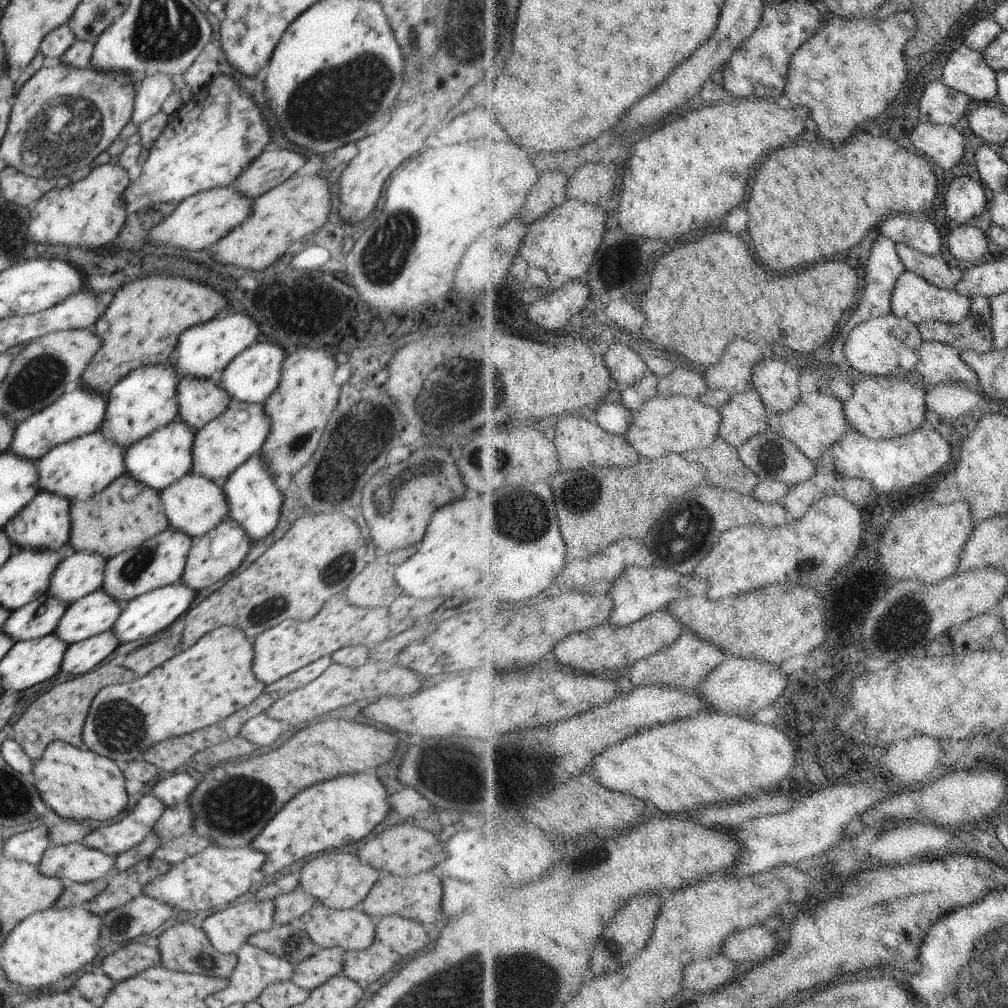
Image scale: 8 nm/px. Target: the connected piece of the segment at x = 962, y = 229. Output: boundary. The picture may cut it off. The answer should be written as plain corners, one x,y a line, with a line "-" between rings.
953,224
948,235
946,251
951,258
964,261
968,265
980,262
980,258
986,253
988,240
982,230
966,226
966,224

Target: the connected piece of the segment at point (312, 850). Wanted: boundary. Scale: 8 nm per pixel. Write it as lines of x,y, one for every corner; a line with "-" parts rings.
374,773
372,776
366,774
340,775
340,778
334,777
328,782
318,784
318,788
314,785
300,792
296,798
292,798
276,814
276,818
260,831
250,846
266,855
262,871
268,878
298,860
360,842
364,836
372,832
372,828
378,822
386,818
388,812
386,794
384,794
386,787
376,780

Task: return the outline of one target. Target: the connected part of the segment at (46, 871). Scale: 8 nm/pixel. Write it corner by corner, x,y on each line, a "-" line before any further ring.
80,842
48,847
37,868
44,876
58,877
63,882
86,883
109,878
114,863
112,855

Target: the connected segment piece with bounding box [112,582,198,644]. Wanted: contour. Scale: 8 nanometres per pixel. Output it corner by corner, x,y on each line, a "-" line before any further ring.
182,582
172,583
141,594
125,604
112,630
117,634
120,644
150,638
156,632
168,628
180,614
184,614
190,608
190,604
194,602
197,594
198,592

